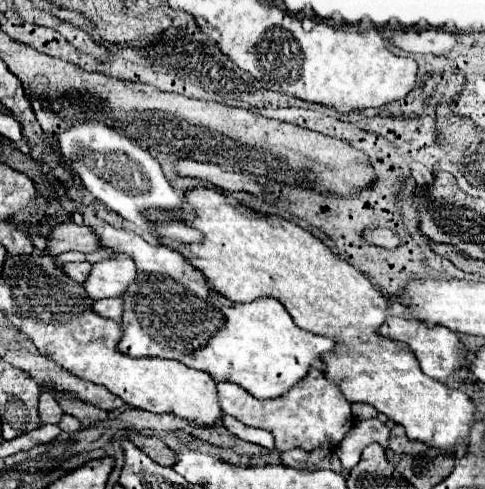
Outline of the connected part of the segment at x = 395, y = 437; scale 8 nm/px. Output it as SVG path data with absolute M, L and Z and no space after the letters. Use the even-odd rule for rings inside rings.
M395 425L395 427L391 429L391 435L389 435L389 449L391 449L391 451L395 451L395 453L417 455L417 453L425 451L427 447L423 447L423 443L409 443L409 439L405 437L403 427Z

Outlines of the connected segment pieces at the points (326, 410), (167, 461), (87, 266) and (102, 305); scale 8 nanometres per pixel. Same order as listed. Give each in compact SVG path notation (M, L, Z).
M311 369L311 375L307 375L307 379L299 383L299 387L293 387L279 399L255 399L233 383L217 383L217 395L223 413L239 419L249 427L269 431L275 437L275 451L287 451L293 447L305 451L337 449L337 445L343 441L353 425L349 401L345 399L341 389L335 387L335 381L327 379L325 373L319 369Z
M129 431L129 439L145 453L149 455L155 463L159 465L171 465L175 463L175 453L155 435L141 435L137 431Z
M81 261L81 263L65 263L63 267L67 267L67 275L71 275L71 279L83 283L89 277L93 265L89 261Z
M99 299L93 303L93 309L107 319L119 321L123 317L123 299Z

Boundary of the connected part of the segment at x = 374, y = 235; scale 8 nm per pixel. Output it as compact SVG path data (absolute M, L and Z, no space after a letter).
M367 229L363 235L371 243L381 245L381 247L395 247L395 245L399 245L399 237L393 231L389 231L389 229Z

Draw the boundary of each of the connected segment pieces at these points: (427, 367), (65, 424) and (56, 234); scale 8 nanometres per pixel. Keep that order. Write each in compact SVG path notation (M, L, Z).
M389 317L381 325L381 335L389 337L389 339L395 339L395 341L407 343L411 347L411 351L415 353L415 357L417 357L423 373L429 375L429 377L433 377L433 379L445 381L449 375L455 375L461 369L461 365L465 363L465 353L467 351L463 349L459 333L449 331L443 325L427 327L421 321L409 321L409 319L399 319L399 317Z
M63 415L63 419L59 421L59 427L63 431L67 431L67 433L79 433L83 429L83 425L75 417L71 417L71 415Z
M63 223L55 227L47 241L49 241L47 249L51 251L51 255L61 255L65 251L93 253L103 249L99 237L89 227L77 223Z

